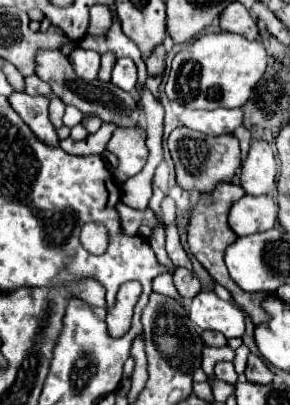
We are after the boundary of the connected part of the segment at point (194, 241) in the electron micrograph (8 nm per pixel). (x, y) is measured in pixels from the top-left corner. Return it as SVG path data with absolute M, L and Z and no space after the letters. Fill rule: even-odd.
M219 183L215 187L215 191L209 191L209 193L201 193L195 201L195 205L191 207L191 215L189 215L189 225L187 225L187 243L189 243L189 249L191 253L195 255L195 259L209 271L209 275L215 279L215 283L223 285L235 299L235 303L253 319L255 325L259 325L261 321L267 321L269 315L263 311L261 307L261 299L263 299L263 293L261 295L249 295L247 291L241 291L237 287L237 283L233 283L233 279L229 277L227 273L227 267L223 263L223 253L225 249L237 239L237 235L231 231L231 227L227 225L227 215L229 215L229 209L235 201L239 201L241 197L245 195L245 189L241 185L235 185L235 183Z

